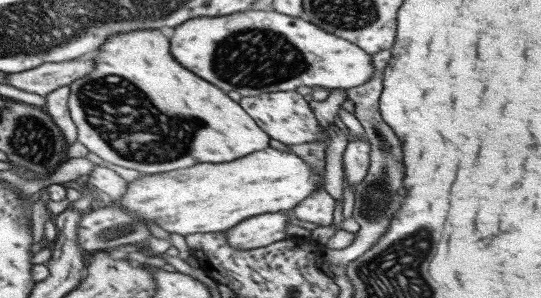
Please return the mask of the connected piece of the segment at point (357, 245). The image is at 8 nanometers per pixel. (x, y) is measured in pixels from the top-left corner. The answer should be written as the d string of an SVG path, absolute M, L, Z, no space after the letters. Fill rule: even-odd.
M391 49L382 50L372 55L373 75L371 81L365 82L360 86L345 88L347 100L354 103L355 110L352 112L360 121L365 132L365 137L369 140L371 146L370 162L367 173L363 180L354 189L354 209L353 217L359 223L360 229L355 234L355 239L348 247L344 249L330 249L322 246L322 261L330 266L338 264L348 264L360 258L365 252L368 252L373 244L376 244L385 235L394 213L400 210L403 204L403 198L407 190L404 184L404 164L402 164L402 144L396 136L395 130L390 128L384 122L380 112L379 100L383 89L383 72L390 61Z

